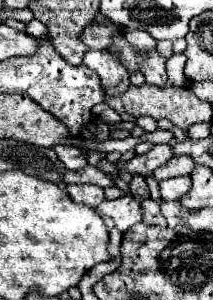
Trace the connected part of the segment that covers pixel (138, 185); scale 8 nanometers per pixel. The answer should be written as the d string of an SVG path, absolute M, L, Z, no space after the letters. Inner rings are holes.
M133 175L133 181L131 181L129 189L131 189L131 195L133 195L135 199L139 199L139 201L141 201L141 199L149 199L149 187L147 187L145 177Z

